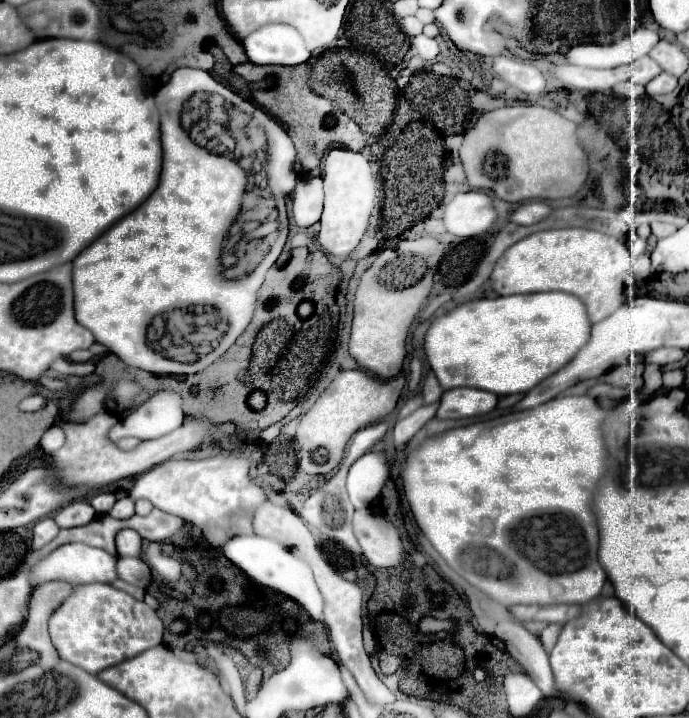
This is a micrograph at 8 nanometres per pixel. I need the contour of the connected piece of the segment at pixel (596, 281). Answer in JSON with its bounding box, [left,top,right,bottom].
[491,228,633,322]

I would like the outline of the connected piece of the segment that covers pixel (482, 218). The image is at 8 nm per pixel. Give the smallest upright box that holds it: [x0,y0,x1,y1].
[443,192,497,238]

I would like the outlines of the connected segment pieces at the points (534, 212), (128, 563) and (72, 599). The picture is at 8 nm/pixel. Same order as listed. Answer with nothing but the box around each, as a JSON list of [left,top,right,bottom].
[[511,202,553,226],[117,558,151,588],[49,584,163,674]]

